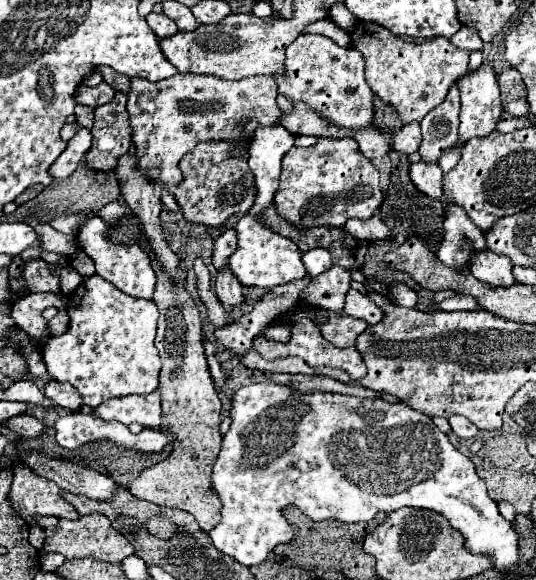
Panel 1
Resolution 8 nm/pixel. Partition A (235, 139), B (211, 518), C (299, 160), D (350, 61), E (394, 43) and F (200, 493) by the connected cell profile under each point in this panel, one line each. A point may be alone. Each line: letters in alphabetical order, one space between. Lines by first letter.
A
B F
C
D
E

